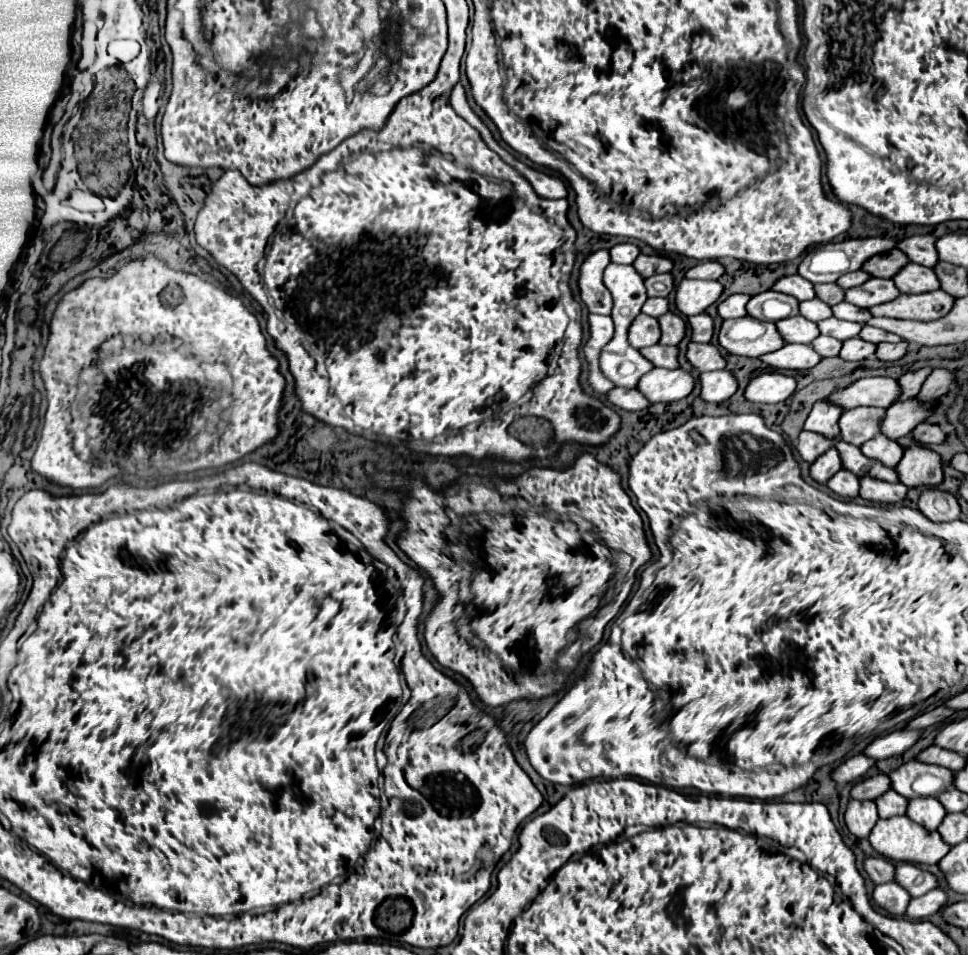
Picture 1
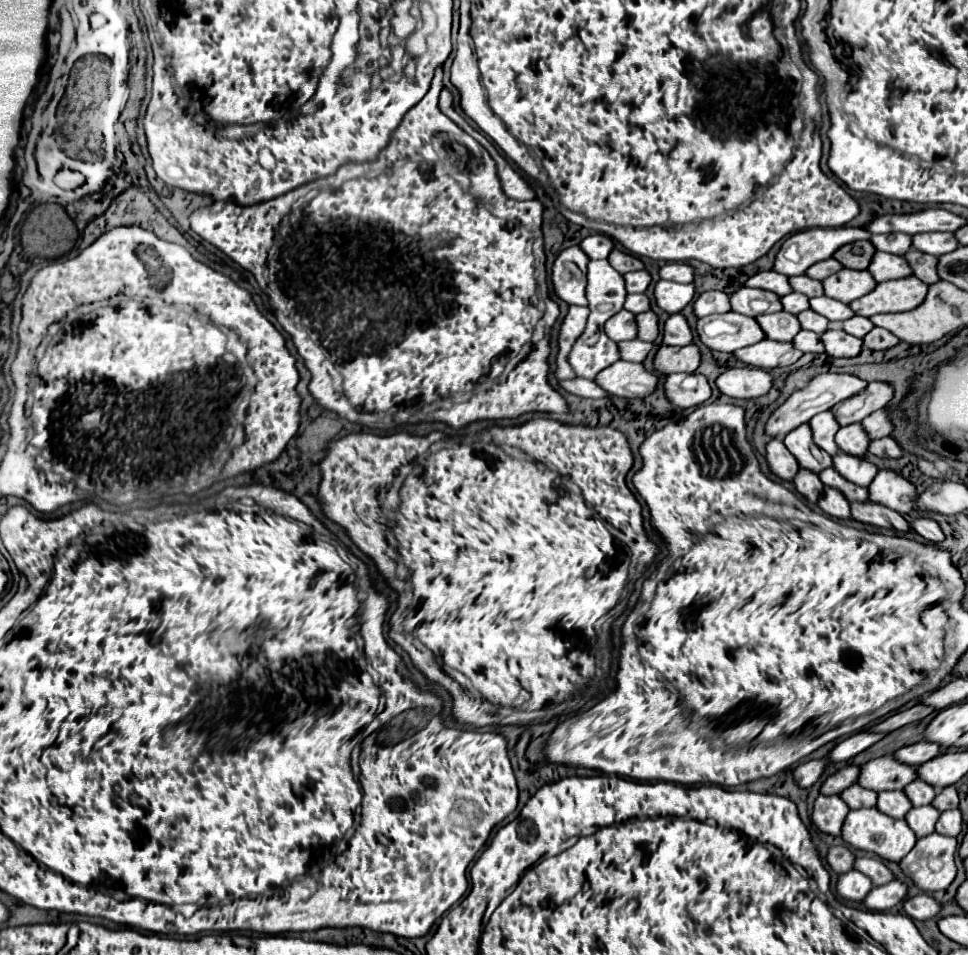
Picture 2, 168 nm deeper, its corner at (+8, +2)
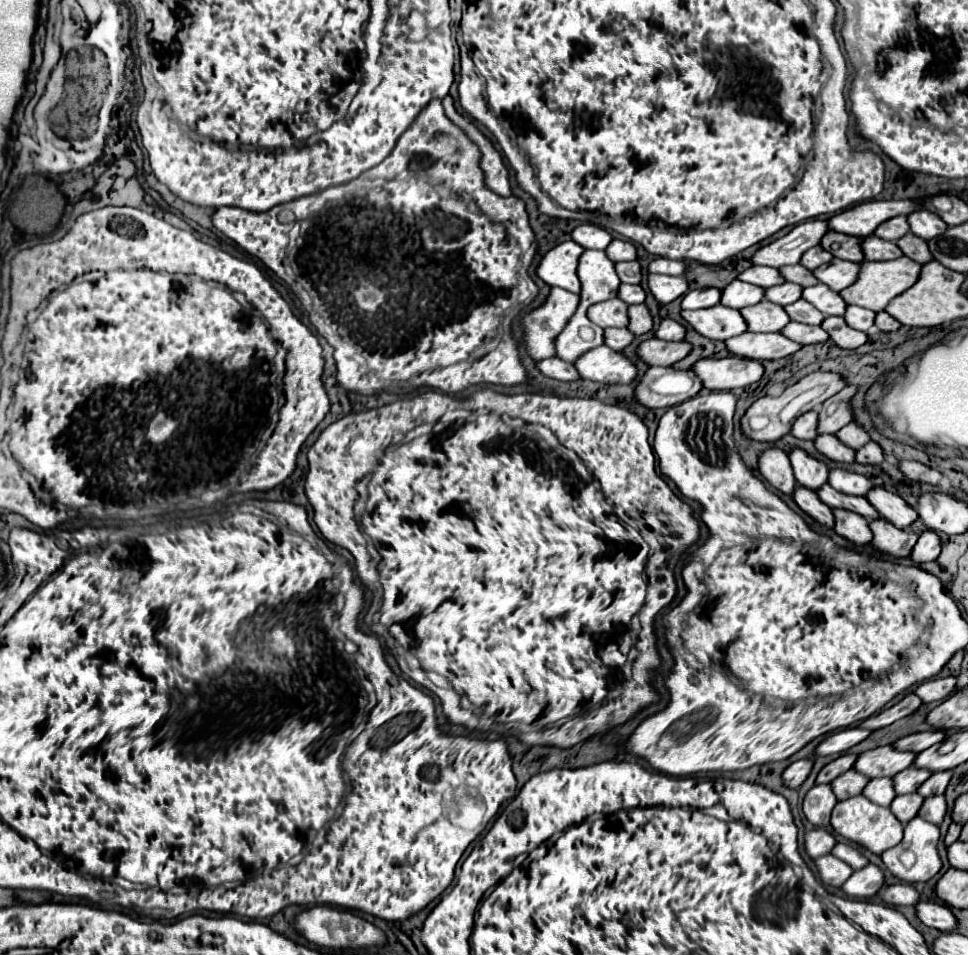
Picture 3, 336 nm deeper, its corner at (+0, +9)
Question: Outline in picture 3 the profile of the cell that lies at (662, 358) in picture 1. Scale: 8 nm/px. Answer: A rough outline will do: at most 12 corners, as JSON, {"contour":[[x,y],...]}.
{"contour":[[606,329],[606,345],[624,351],[634,341],[626,329]]}

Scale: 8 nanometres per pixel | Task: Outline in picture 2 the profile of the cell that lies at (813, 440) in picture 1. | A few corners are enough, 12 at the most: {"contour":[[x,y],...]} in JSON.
{"contour":[[780,438],[766,444],[766,462],[780,480],[800,470]]}

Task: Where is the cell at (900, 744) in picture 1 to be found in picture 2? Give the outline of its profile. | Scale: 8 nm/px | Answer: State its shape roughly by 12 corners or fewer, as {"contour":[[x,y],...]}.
{"contour":[[856,732],[830,750],[832,762],[846,762],[884,734]]}

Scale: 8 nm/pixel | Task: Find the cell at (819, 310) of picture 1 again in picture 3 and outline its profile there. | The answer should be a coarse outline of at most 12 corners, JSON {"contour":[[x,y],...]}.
{"contour":[[796,283],[766,289],[766,299],[786,307],[802,297]]}

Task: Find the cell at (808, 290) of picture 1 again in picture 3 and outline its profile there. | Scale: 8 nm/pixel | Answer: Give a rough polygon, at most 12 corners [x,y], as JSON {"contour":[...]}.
{"contour":[[748,267],[738,279],[774,287],[786,283],[778,269]]}

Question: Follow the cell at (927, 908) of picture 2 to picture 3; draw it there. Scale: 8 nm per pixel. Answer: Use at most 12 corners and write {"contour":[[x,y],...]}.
{"contour":[[910,883],[880,891],[888,905],[918,905],[920,893]]}

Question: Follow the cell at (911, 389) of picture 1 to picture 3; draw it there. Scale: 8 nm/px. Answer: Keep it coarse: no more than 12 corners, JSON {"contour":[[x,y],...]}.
{"contour":[[848,393],[826,399],[820,435],[836,433],[854,419]]}

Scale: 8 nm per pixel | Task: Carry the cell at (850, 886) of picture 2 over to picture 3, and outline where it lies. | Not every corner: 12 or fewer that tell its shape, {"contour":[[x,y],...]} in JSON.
{"contour":[[834,855],[818,859],[820,881],[842,887],[854,869]]}

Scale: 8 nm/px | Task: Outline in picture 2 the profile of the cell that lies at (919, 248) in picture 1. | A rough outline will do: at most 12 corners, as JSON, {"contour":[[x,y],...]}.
{"contour":[[876,234],[870,242],[876,250],[906,254],[912,238],[902,234]]}

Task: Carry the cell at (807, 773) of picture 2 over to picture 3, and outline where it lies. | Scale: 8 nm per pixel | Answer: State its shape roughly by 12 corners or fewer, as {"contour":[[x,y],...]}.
{"contour":[[812,759],[792,763],[784,773],[784,785],[798,789],[812,771]]}

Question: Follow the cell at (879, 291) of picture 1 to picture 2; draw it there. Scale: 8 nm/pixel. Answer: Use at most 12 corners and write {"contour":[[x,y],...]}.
{"contour":[[838,270],[824,294],[844,304],[874,290],[868,270]]}

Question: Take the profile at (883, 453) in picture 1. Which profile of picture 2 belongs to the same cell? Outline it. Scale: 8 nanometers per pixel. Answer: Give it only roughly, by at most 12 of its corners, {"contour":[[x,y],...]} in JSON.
{"contour":[[844,452],[834,470],[856,486],[868,486],[878,472],[870,462]]}

